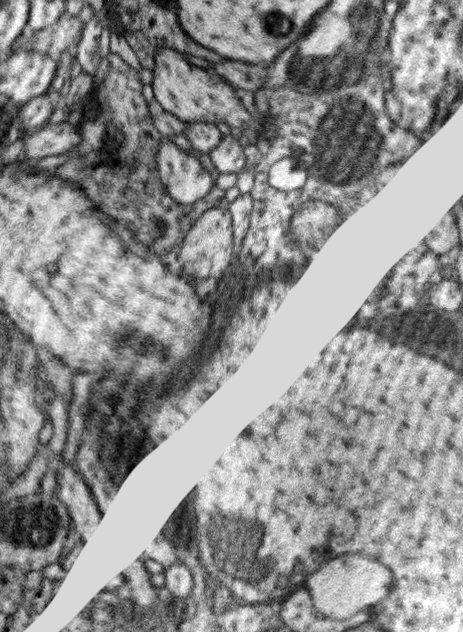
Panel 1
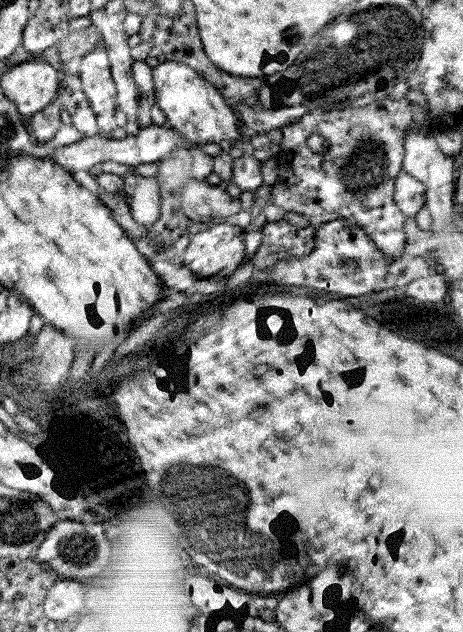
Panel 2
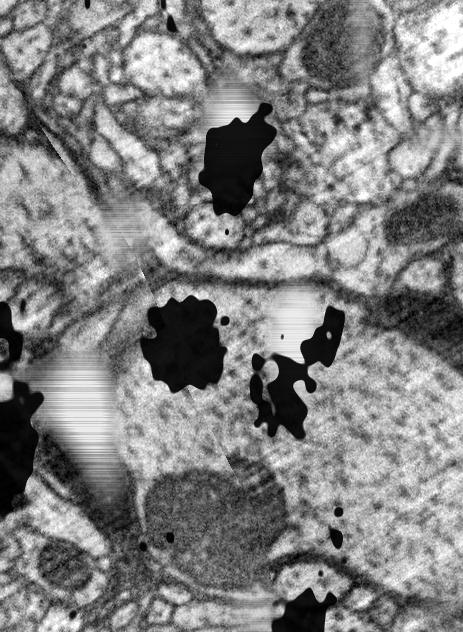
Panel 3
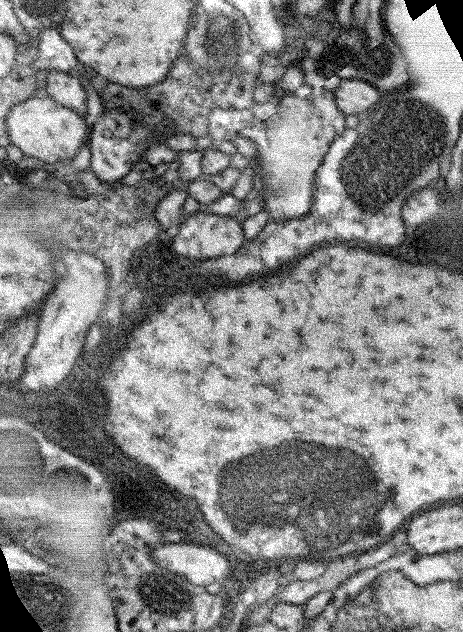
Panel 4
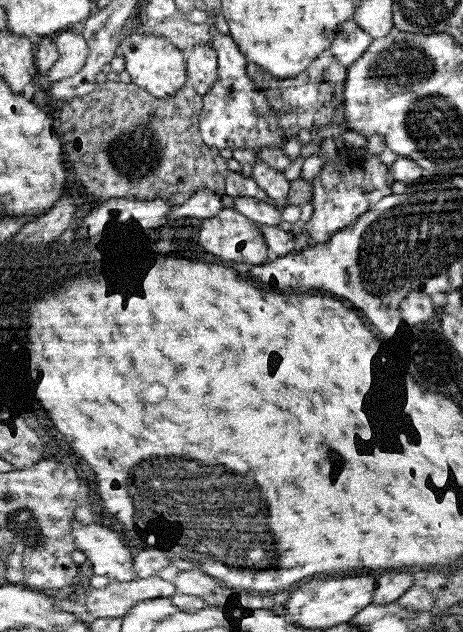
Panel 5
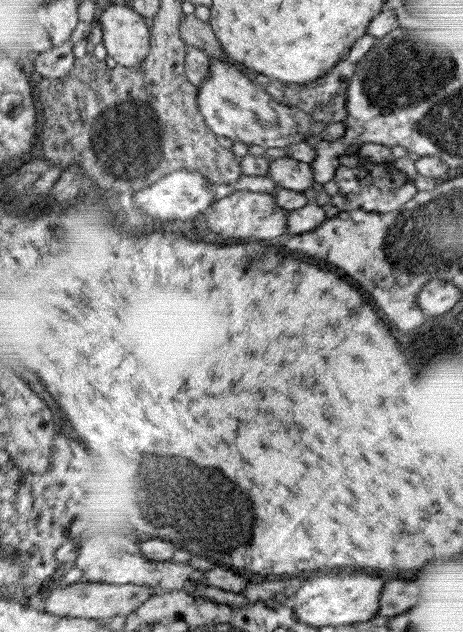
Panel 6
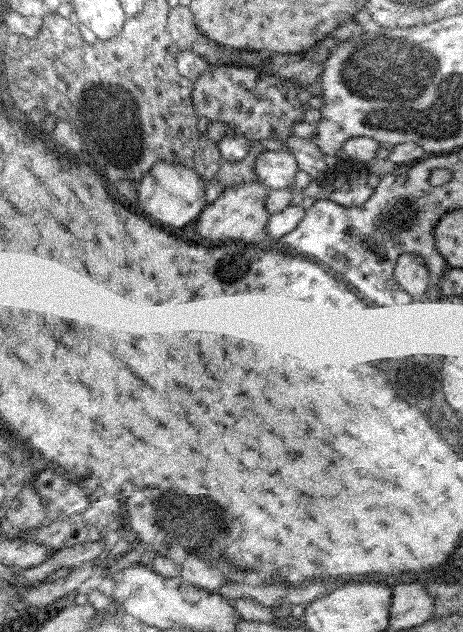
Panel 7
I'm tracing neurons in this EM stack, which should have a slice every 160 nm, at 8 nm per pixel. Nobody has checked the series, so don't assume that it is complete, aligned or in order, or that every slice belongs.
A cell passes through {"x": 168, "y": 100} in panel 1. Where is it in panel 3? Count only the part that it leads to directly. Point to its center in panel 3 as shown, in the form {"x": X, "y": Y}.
{"x": 156, "y": 62}

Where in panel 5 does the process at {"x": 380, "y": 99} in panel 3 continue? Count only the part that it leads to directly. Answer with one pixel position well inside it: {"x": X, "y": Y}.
{"x": 374, "y": 16}

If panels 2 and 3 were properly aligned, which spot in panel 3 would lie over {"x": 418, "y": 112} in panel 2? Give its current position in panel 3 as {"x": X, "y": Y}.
{"x": 399, "y": 100}

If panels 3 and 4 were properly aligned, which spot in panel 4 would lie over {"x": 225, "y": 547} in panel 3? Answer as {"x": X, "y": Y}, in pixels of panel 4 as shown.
{"x": 320, "y": 511}

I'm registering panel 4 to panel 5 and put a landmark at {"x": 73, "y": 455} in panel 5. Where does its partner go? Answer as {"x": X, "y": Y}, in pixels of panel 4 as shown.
{"x": 157, "y": 496}

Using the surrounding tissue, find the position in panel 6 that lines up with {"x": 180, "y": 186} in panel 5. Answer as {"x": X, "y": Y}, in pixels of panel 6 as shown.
{"x": 178, "y": 179}

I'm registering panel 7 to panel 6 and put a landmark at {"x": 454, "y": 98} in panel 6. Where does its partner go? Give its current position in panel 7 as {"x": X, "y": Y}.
{"x": 442, "y": 91}

